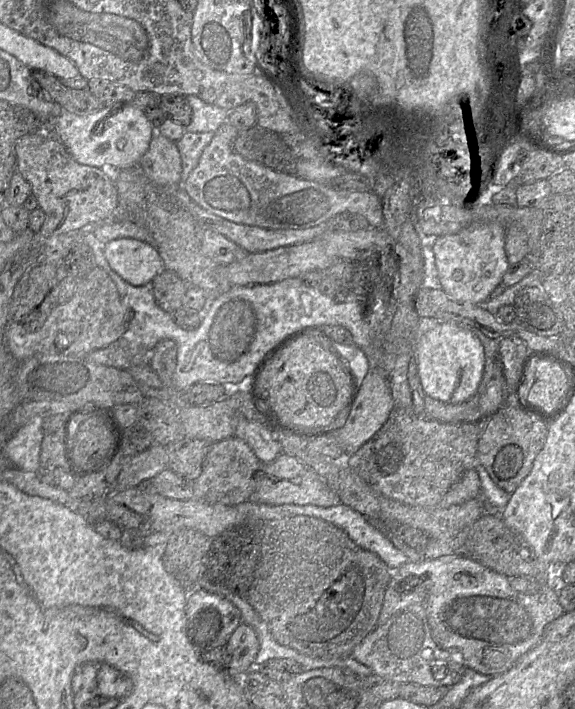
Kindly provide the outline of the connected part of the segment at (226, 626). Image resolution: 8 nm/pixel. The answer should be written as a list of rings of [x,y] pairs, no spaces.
[[[204,589],[188,593],[186,618],[188,638],[199,652],[226,646],[232,633],[242,623],[241,613],[234,604]]]

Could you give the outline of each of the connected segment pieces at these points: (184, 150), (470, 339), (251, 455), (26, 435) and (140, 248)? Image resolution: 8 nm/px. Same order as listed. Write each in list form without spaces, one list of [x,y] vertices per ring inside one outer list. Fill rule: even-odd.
[[[185,131],[181,139],[175,142],[181,158],[181,183],[184,184],[189,174],[197,166],[204,148],[210,143],[212,137],[212,132]]]
[[[441,322],[420,333],[415,341],[415,358],[425,394],[444,403],[462,403],[478,390],[485,368],[485,352],[480,339],[456,322]]]
[[[234,436],[212,443],[204,459],[202,472],[193,481],[193,498],[209,504],[229,506],[250,501],[258,469],[259,459],[244,440]]]
[[[41,416],[33,417],[7,441],[2,453],[13,467],[27,472],[39,470],[44,437],[42,423]]]
[[[119,238],[104,245],[109,267],[132,286],[150,285],[163,269],[154,246],[133,238]]]

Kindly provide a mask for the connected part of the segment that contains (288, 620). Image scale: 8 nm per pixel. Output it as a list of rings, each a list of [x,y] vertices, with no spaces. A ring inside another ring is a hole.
[[[293,516],[263,522],[260,557],[254,580],[244,598],[267,624],[272,637],[280,645],[294,649],[297,652],[310,657],[349,658],[352,657],[352,652],[355,647],[378,626],[378,619],[384,603],[385,589],[390,579],[390,575],[391,570],[377,555],[359,547],[342,529],[321,519],[307,516]]]

